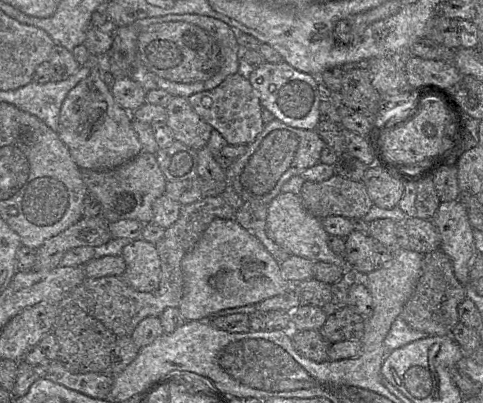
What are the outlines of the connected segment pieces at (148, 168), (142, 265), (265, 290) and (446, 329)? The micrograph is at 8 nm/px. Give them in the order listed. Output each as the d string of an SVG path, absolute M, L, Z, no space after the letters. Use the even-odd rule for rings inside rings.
M141 152L125 163L110 169L95 171L80 169L87 194L93 196L102 206L102 216L109 223L119 220L137 220L143 224L151 223L152 205L165 193L166 179L159 168L156 155Z
M135 239L122 249L126 269L121 276L133 289L151 292L158 288L161 275L160 258L154 244Z
M234 218L214 219L195 246L182 258L181 269L184 285L179 311L186 321L206 321L220 310L258 304L292 288L292 284L282 275L280 264L264 245Z
M439 248L423 254L420 277L400 317L409 327L426 335L451 335L453 328L459 322L459 305L465 298L466 287L456 278L450 258Z

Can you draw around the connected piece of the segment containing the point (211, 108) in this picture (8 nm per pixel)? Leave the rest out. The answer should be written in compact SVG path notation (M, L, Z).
M246 72L228 76L217 87L189 96L189 104L230 145L248 145L262 132L264 122L260 99L253 89Z

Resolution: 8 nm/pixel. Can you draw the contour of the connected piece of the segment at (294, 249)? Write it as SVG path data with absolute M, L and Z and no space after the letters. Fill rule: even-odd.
M279 193L269 204L266 219L266 233L277 245L290 255L309 259L313 262L322 261L341 267L347 267L344 256L334 253L327 244L327 232L322 219L311 215L303 206L300 195Z

